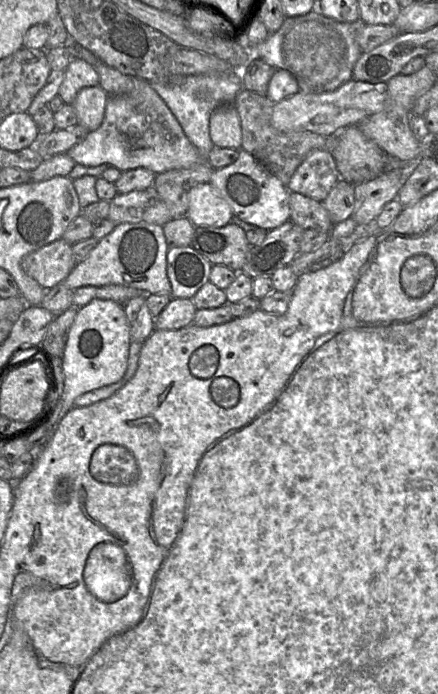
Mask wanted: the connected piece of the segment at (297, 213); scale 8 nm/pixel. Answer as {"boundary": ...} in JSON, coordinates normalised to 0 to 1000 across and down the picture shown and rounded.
{"boundary":[[[660,278],[662,317],[694,331],[753,334],[763,326],[737,291],[683,278]]]}

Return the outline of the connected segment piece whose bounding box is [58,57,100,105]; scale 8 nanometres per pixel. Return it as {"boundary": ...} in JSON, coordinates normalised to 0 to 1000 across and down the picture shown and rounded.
{"boundary":[[[167,82],[146,101],[146,114],[132,137],[148,150],[164,151],[187,127],[221,124],[226,120],[228,110],[217,97],[189,85]]]}

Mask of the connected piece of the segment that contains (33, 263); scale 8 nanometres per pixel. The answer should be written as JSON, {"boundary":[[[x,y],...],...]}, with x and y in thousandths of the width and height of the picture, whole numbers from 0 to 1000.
{"boundary":[[[132,344],[57,367],[53,390],[103,416],[142,408],[171,385],[164,352]]]}

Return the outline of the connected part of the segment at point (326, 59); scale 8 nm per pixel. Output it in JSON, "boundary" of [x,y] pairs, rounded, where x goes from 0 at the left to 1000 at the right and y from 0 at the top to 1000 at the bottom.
{"boundary":[[[710,14],[689,23],[653,24],[639,42],[575,68],[571,78],[630,99],[660,102],[680,117],[685,131],[758,133],[806,114],[806,98],[826,78],[815,62],[820,36],[822,27],[801,33],[774,32]]]}

